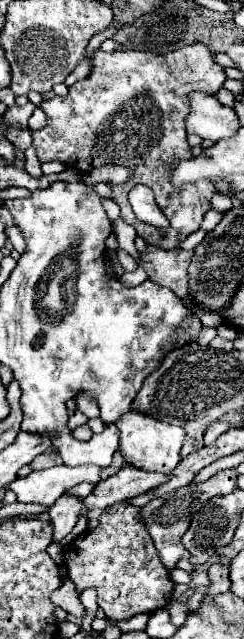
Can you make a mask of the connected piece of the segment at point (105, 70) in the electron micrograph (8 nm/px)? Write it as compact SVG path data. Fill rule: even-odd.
M190 44L182 46L180 50L168 52L168 54L154 54L154 52L134 52L134 50L118 50L118 52L94 52L94 70L90 78L76 82L70 86L70 92L62 96L54 96L52 100L46 100L40 104L40 108L46 114L46 126L38 132L32 132L34 148L40 162L58 160L66 166L86 174L92 168L102 168L106 164L120 164L132 170L132 176L124 184L110 184L112 188L112 200L120 206L122 218L126 224L136 228L136 232L148 242L162 248L178 248L184 238L188 238L192 232L196 232L202 224L204 214L210 210L210 198L214 196L214 184L210 180L198 180L190 184L190 198L176 198L176 190L170 184L170 174L176 168L178 162L192 158L192 148L188 144L184 120L188 116L188 94L192 90L202 90L208 94L216 94L226 80L226 72L220 64L214 62L214 52L206 44ZM144 184L148 186L154 196L156 204L168 218L168 228L154 228L146 222L140 222L132 206L128 202L128 192L136 186Z

